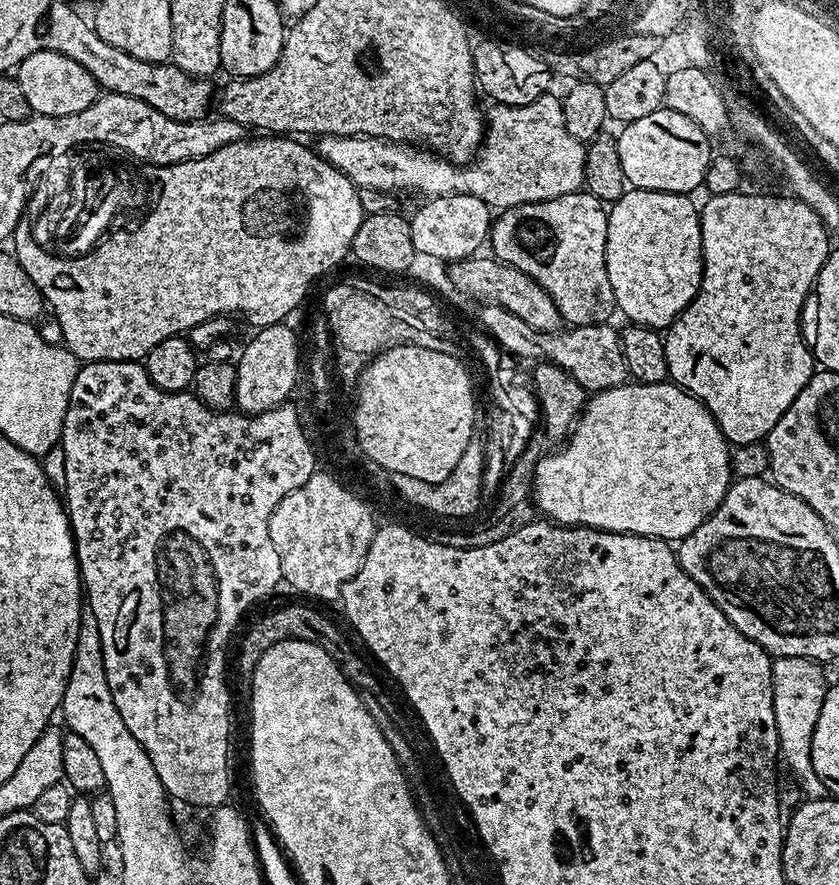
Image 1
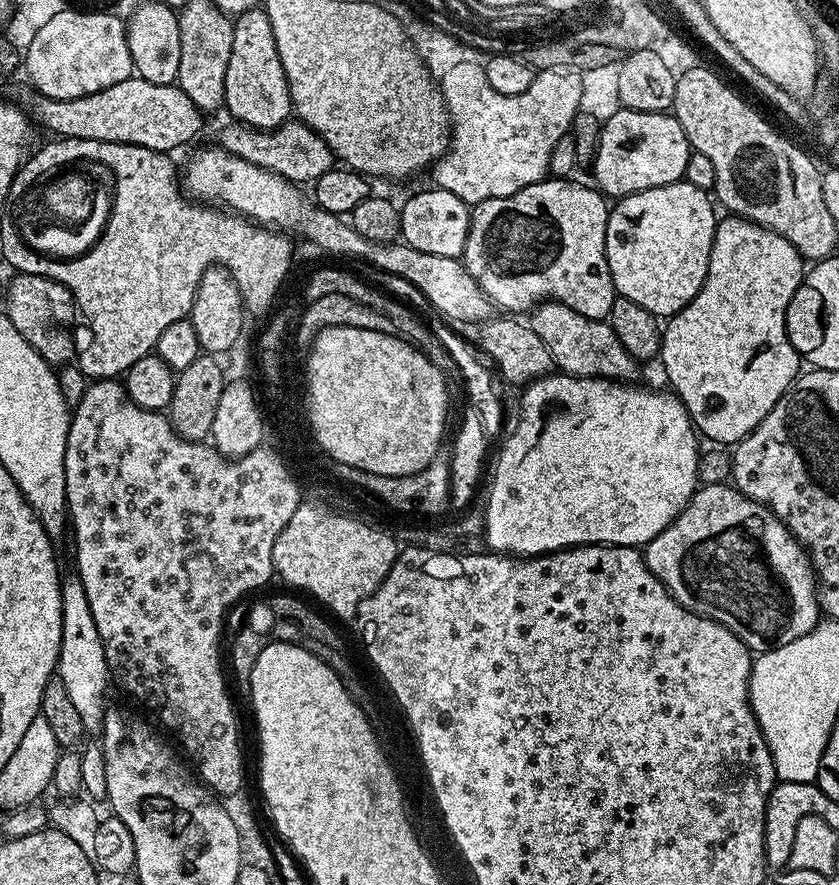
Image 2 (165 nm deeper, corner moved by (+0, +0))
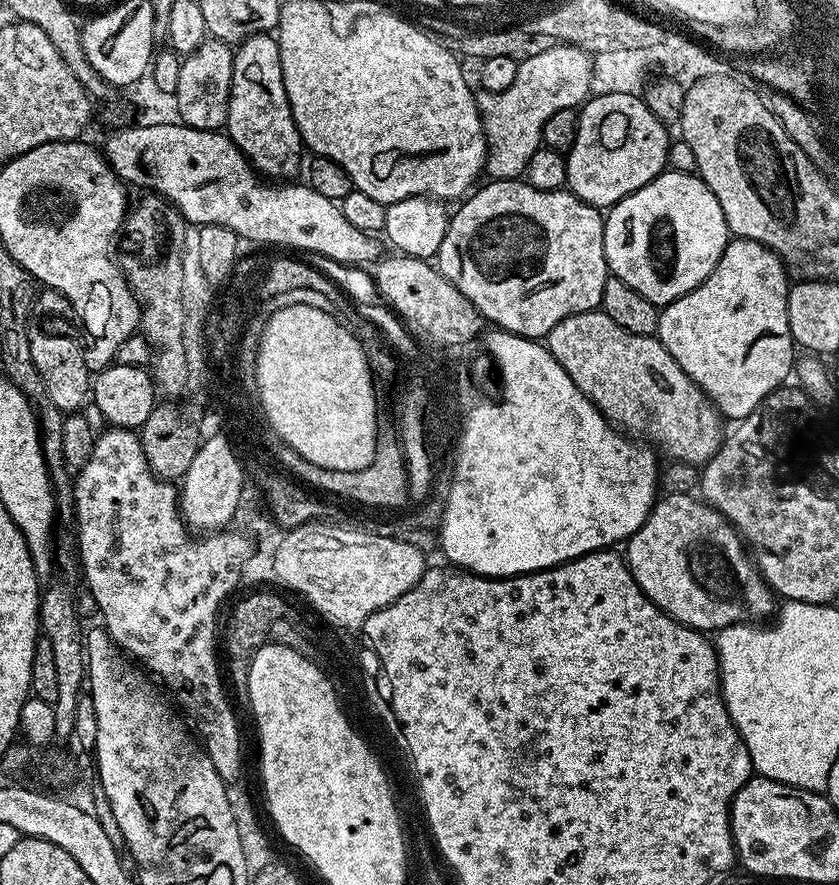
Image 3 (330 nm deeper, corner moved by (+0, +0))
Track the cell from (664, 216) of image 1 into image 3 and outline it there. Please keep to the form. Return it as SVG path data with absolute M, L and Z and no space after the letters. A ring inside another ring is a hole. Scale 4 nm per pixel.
M661 172L646 186L612 205L604 216L604 253L609 273L657 306L674 302L698 287L714 270L718 258L722 258L729 239L718 198L714 198L710 186L699 175L691 172Z

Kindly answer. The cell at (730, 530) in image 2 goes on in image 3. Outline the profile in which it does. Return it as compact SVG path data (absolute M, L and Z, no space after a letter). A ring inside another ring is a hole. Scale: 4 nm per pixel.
M676 492L661 495L652 505L652 512L644 525L626 541L626 548L628 569L638 586L667 616L673 616L688 628L712 634L732 624L767 621L764 619L777 611L777 597L760 577L756 561L736 527L711 504L705 504L695 495Z

